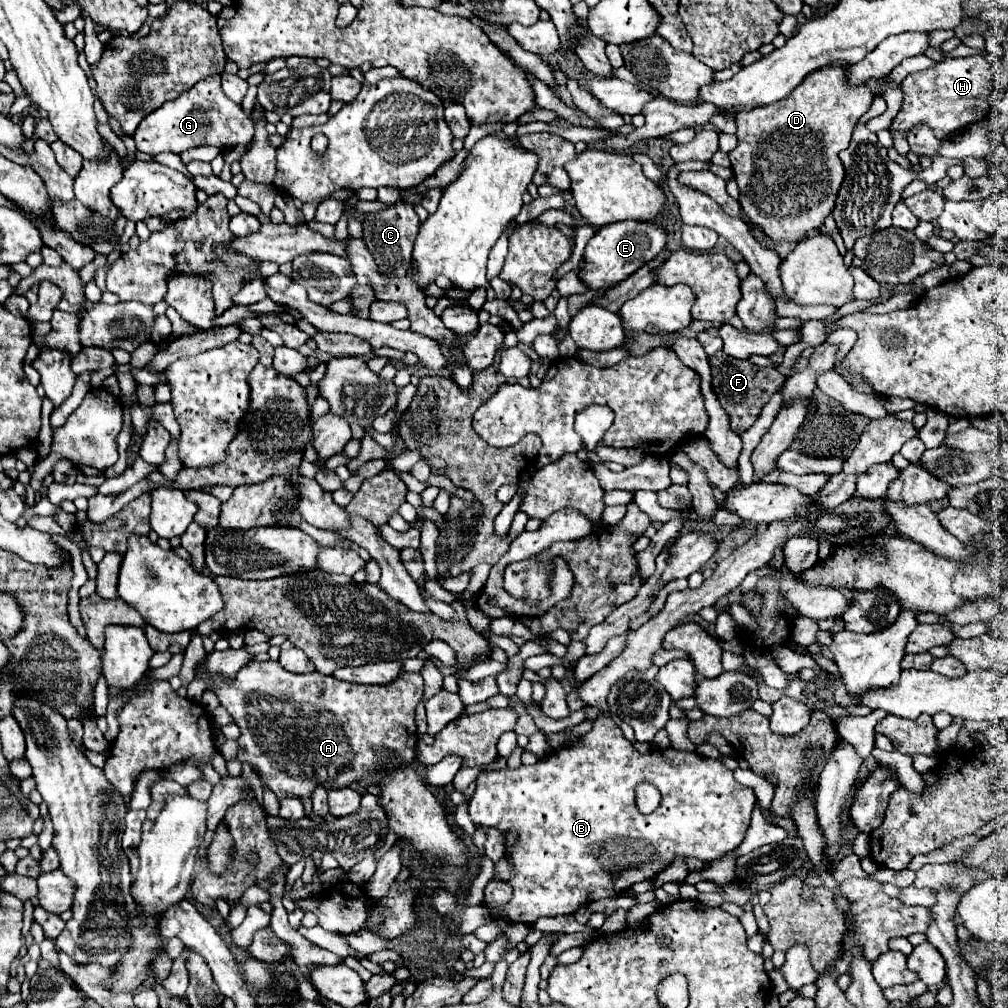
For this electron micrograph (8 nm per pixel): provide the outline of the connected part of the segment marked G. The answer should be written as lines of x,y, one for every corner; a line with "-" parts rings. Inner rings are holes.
205,78
197,82
187,94
175,98
175,102
167,102
167,106
159,106
153,110
133,134
139,152
147,152
151,156
159,152
181,154
189,148
197,146
217,146
217,148
233,148
239,144
249,144
253,140
253,122
245,116
239,104
231,102
221,90
221,78

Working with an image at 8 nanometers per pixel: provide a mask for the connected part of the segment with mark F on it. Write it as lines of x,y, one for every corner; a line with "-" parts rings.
725,352
709,356
709,364
713,370
713,390
719,396
719,402
725,408
725,412
731,416
731,428
737,434
743,434
747,428
755,424
755,420
761,414
763,402
767,404
771,394
785,382
785,376
781,376
775,368
759,368
749,360
737,360
727,356

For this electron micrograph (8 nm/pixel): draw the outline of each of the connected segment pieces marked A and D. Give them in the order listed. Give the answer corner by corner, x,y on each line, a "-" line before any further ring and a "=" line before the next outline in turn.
251,662
247,666
243,666
237,672
237,678
233,682
223,682
219,688
213,688
221,706
227,708
227,712
235,718
235,724
241,730
239,736
239,762
247,762
251,768
255,768
259,772
259,778
265,786
269,786
269,790
275,792
277,798
285,798
285,796
297,796
297,798
311,798
311,794
315,792
315,786
327,786
327,790
335,790
335,788
347,788
351,782
357,780
365,780
365,778
373,778
377,774
385,774
391,764
383,764
373,746
383,746
391,752
391,756
401,762
401,766
409,766
415,760
415,746
417,746
417,726
415,726
415,708
423,702
423,678
419,672
401,672
399,678
395,678
395,682
389,682
387,686
363,686
363,684
351,684
351,682
341,682
333,676
325,676
319,672
309,672
309,674
291,674
287,670
283,670
279,666
279,662
=
827,66
827,70
817,70
809,74
789,98
755,108
747,114
737,114
737,138
739,144
731,158
731,170
739,186
739,202
743,212
753,224
759,224
773,240
799,240
807,232
823,226
825,216
833,210
839,186
843,182
845,170
839,160
839,152
849,146
855,122
869,110
873,94
865,84
851,84
847,66

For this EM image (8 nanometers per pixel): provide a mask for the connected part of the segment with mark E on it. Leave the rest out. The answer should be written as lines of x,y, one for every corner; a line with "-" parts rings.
615,222
611,226
603,226
595,232
595,236
587,242
581,272
581,282
591,290
607,290
623,278
629,278
635,270
657,258
657,254
665,248
665,232
663,228
649,222

